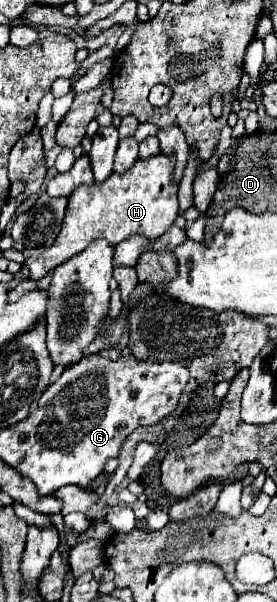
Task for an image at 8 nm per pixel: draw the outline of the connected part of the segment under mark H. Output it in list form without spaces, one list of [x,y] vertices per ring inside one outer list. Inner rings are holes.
[[[157,154],[155,158],[137,160],[127,172],[111,174],[105,182],[93,182],[91,186],[77,186],[69,196],[65,220],[55,244],[37,258],[27,258],[29,278],[39,280],[55,266],[63,264],[71,256],[83,252],[91,240],[105,238],[113,246],[131,234],[143,234],[151,240],[159,238],[177,218],[179,186],[173,182],[173,154]]]

